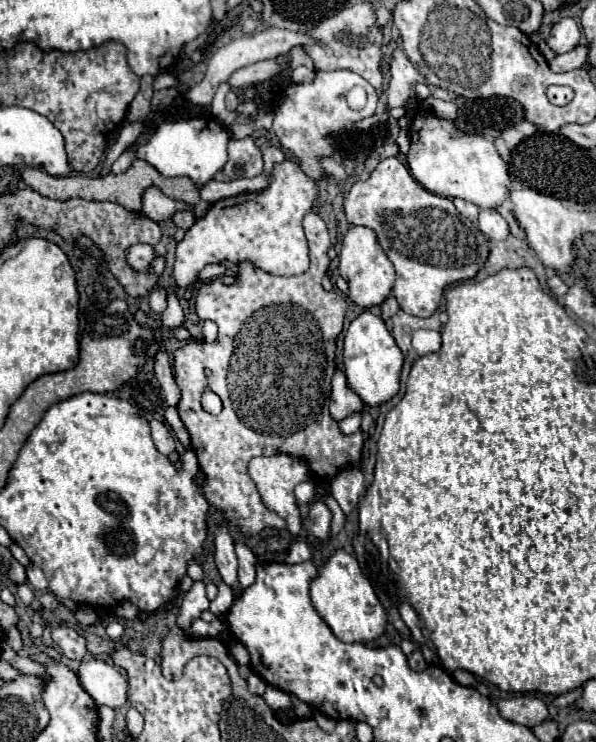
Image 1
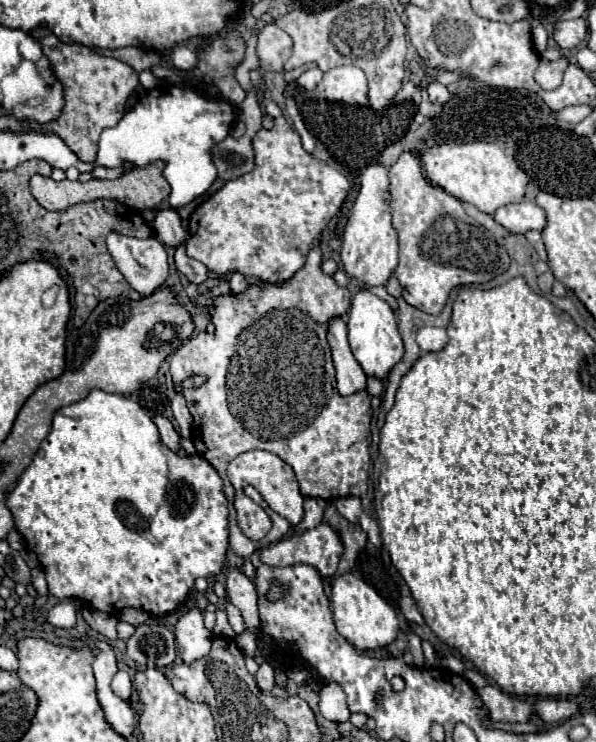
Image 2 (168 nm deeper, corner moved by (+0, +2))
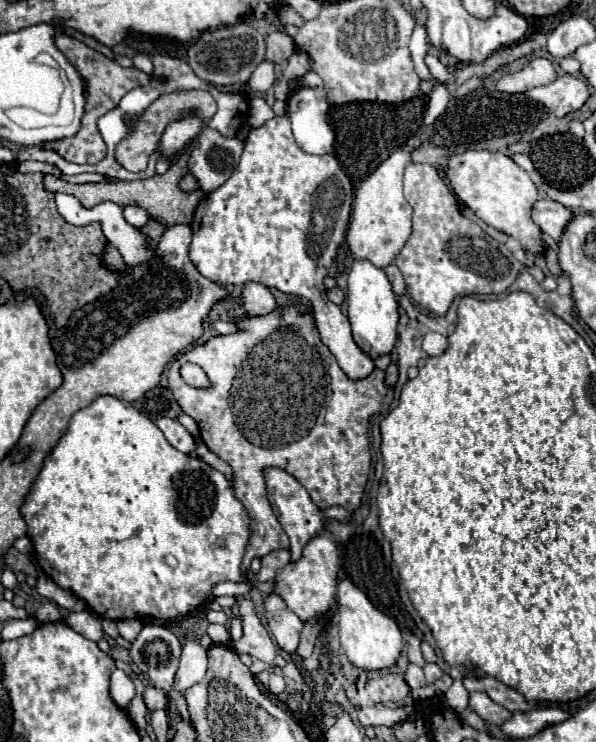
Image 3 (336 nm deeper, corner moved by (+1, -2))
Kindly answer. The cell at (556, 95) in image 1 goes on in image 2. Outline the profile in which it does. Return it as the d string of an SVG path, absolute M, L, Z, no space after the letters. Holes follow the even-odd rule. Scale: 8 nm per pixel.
M561 56L559 60L549 61L547 59L541 58L541 64L535 72L535 80L537 84L543 88L543 90L554 90L559 88L562 84L563 72L567 68L567 58Z

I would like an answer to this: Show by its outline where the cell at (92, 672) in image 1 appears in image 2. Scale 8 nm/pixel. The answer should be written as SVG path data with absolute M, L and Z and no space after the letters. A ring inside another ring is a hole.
M119 670L119 672L113 676L113 680L111 680L111 690L113 690L119 698L123 698L123 700L127 700L127 698L131 696L131 692L133 692L133 682L131 682L131 678L129 678L129 674L127 674L125 670Z

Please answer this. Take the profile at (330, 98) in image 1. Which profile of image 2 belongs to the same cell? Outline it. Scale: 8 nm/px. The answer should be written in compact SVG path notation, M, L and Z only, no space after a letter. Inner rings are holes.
M337 66L323 74L323 80L313 88L305 90L305 98L323 98L349 106L369 106L367 80L361 68Z

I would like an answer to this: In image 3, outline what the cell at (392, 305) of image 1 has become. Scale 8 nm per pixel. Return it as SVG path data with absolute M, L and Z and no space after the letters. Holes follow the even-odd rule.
M388 264L386 268L386 274L388 274L388 278L390 278L390 282L392 282L392 288L394 288L394 292L396 294L404 294L404 278L402 278L402 274L400 274L400 270L396 268L396 264Z

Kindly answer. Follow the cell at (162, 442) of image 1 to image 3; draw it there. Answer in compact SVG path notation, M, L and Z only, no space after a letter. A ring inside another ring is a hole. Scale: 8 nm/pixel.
M160 416L156 420L156 424L158 428L164 432L166 440L168 440L174 448L178 448L180 452L190 454L192 450L196 450L196 442L194 442L192 434L188 434L188 430L186 430L177 419Z

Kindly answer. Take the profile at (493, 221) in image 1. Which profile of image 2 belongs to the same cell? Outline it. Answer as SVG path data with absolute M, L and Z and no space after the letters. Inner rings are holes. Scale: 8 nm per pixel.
M523 200L517 204L507 204L497 208L493 220L515 234L525 234L527 230L543 230L545 212L533 202Z

